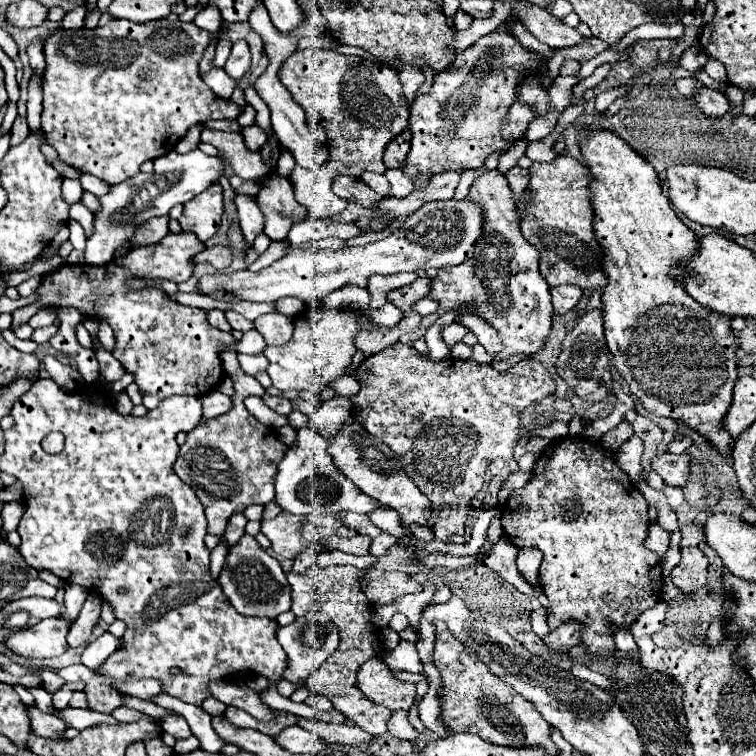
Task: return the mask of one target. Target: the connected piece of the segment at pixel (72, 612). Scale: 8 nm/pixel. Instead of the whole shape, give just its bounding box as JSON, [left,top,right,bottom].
[65,583,89,623]

